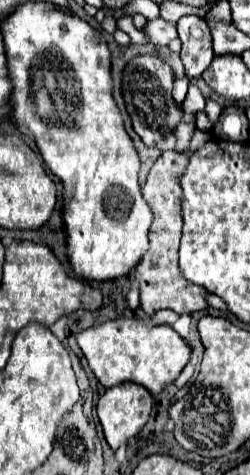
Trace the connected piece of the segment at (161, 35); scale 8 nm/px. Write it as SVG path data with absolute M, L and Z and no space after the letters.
M164 18L150 20L150 22L146 24L144 32L148 34L148 42L150 42L150 44L156 44L156 46L168 46L174 38L178 38L176 24L166 22Z

